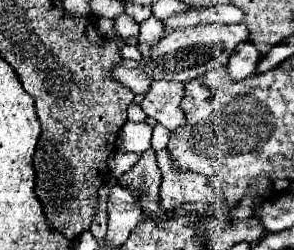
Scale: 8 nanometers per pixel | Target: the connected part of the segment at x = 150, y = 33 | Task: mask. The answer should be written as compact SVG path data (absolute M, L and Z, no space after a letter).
M150 17L140 24L139 43L153 47L165 35L165 27L162 21L158 21L156 17Z

